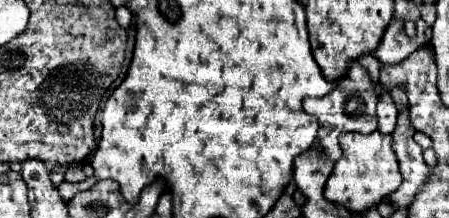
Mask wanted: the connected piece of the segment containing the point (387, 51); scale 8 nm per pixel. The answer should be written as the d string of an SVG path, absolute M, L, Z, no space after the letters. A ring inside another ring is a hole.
M391 20L391 24L387 26L387 32L379 44L379 48L375 50L375 58L381 64L399 64L401 60L405 60L405 56L409 56L413 50L417 50L415 40L411 40L409 36L405 36L403 32L403 22L401 20Z

